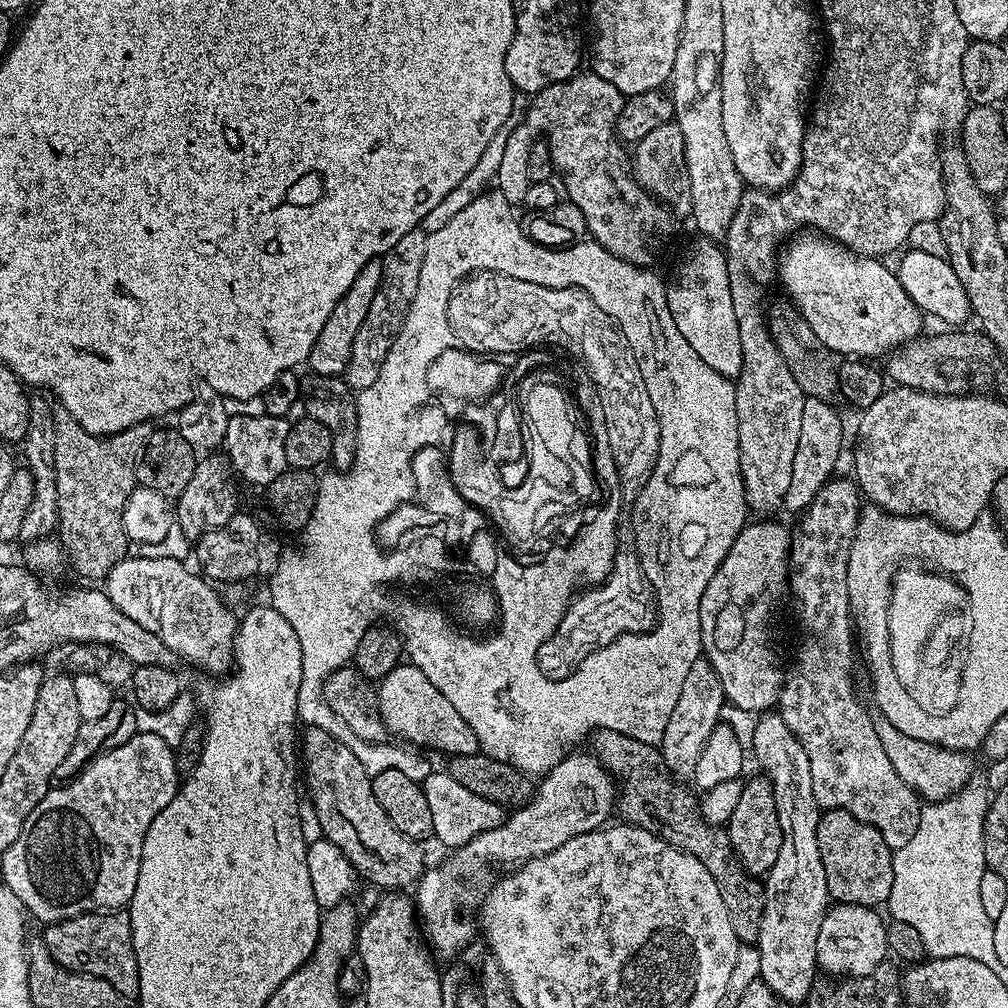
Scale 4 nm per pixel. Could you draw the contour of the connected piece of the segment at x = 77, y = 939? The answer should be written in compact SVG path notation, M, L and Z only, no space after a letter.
M127 911L87 912L84 916L47 925L43 931L43 942L61 968L83 972L85 976L96 976L110 982L114 990L126 997L139 997L140 971L132 945L132 920Z

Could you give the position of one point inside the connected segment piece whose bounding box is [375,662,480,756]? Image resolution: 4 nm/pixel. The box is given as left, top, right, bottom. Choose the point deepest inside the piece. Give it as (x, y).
(411, 706)

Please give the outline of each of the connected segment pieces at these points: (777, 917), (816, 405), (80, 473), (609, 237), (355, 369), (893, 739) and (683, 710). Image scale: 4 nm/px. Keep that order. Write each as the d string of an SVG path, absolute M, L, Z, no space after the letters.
M772 710L767 714L761 715L757 719L754 726L754 738L750 745L750 752L756 755L756 760L761 764L763 771L767 773L772 781L772 789L774 790L774 806L778 814L778 826L782 826L782 850L778 850L778 862L774 862L774 866L768 871L764 885L764 908L760 911L760 979L766 982L766 986L770 986L770 990L774 990L774 994L778 994L778 998L782 998L790 1006L796 1004L803 1005L808 999L812 983L818 978L818 965L816 962L816 951L818 950L818 930L822 930L822 918L828 913L830 907L830 897L828 895L828 883L826 882L826 870L822 866L822 854L818 854L818 822L822 815L822 809L819 802L814 798L814 782L810 778L810 758L806 758L806 750L802 746L799 738L792 733L790 726L786 726L786 722L780 716L779 711Z
M805 399L802 410L802 431L798 438L798 451L794 453L794 471L790 473L790 486L786 489L786 496L782 505L783 511L803 513L808 503L822 490L822 486L833 479L836 463L840 460L840 447L844 444L844 424L838 413L832 409L833 405L827 400Z
M67 414L56 416L56 421L54 422L54 470L56 471L56 485L58 486L58 514L60 515L58 539L63 547L64 555L70 568L72 564L73 570L76 571L78 575L85 576L85 578L88 579L85 581L103 581L105 577L107 577L108 571L110 571L119 560L123 560L129 555L130 541L122 526L122 514L124 513L124 507L130 498L130 494L138 486L136 483L136 461L140 459L140 454L144 451L144 444L150 438L150 434L153 430L154 428L151 423L135 424L126 430L115 432L113 436L95 436L86 430L82 430L82 426L78 426L78 422L73 416Z
M581 70L576 75L562 82L554 82L535 93L531 97L532 105L527 105L524 121L512 130L510 138L506 138L506 151L502 154L502 163L496 171L494 184L501 196L506 198L506 202L513 206L523 205L529 185L526 178L526 154L533 144L543 138L556 167L555 175L558 180L560 176L559 183L562 188L564 183L564 188L568 191L567 199L574 206L578 206L578 210L582 210L582 218L586 218L588 236L610 254L636 265L637 268L651 269L652 263L663 254L664 247L672 236L674 216L651 192L638 183L629 153L628 156L624 153L625 145L618 139L616 119L624 110L625 99L618 86L610 86L606 78L591 70Z
M423 227L412 228L410 234L405 234L382 258L384 273L378 286L378 294L374 294L366 319L354 337L350 362L342 377L353 393L359 394L366 390L366 386L373 384L374 378L378 378L378 370L382 370L382 362L386 362L386 354L390 354L394 346L394 338L400 332L402 322L410 310L411 299L414 298L414 292L418 287L419 270L425 257L427 238L428 233Z
M879 714L872 716L874 730L878 733L878 739L882 741L882 750L886 750L886 758L890 758L890 766L898 773L898 778L914 790L921 801L939 802L948 800L951 796L967 788L970 783L968 777L968 759L969 753L957 752L955 748L943 748L930 742L922 742L918 738L910 738L898 730Z
M701 658L690 666L690 674L678 694L678 703L666 721L666 734L662 734L662 742L658 746L668 771L677 778L691 777L706 746L710 734L721 723L720 712L726 706L722 682L718 674L709 666L708 661Z

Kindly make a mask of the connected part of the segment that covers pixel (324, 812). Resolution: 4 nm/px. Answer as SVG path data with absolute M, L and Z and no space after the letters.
M312 726L308 733L302 736L302 776L308 779L307 799L314 806L318 814L318 822L322 822L324 839L334 842L342 854L351 862L361 877L364 876L372 884L384 888L380 890L408 890L419 881L426 871L424 864L424 852L417 841L412 840L406 834L402 834L386 818L386 810L378 806L378 798L374 798L372 789L372 776L364 769L364 764L343 744L335 740L324 726Z

